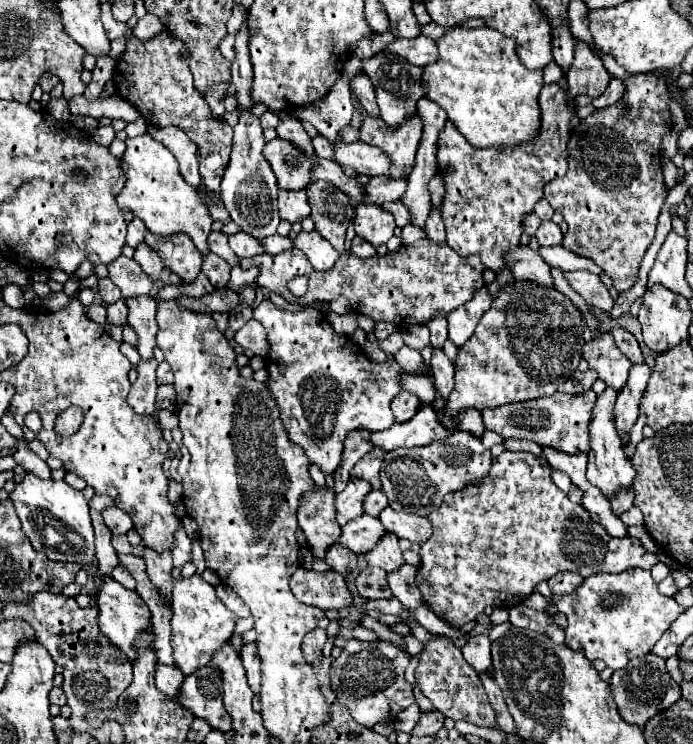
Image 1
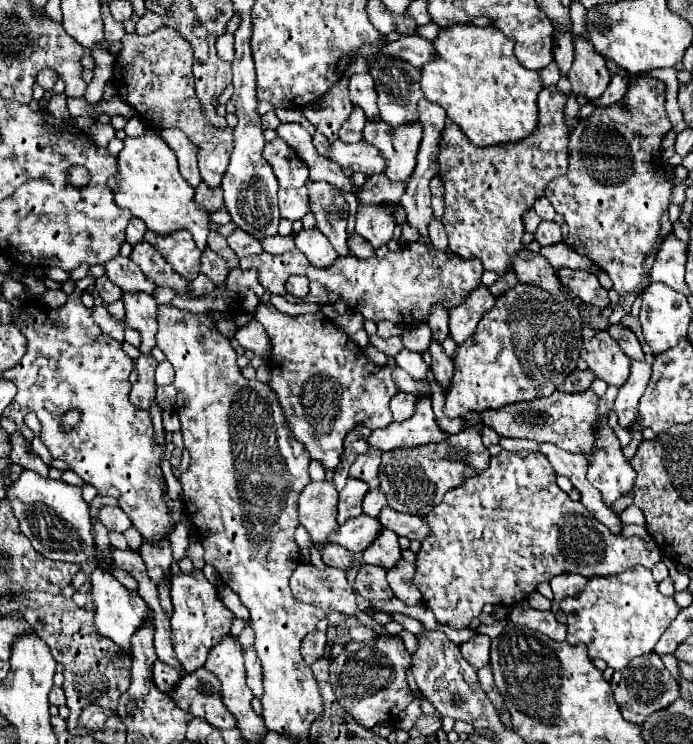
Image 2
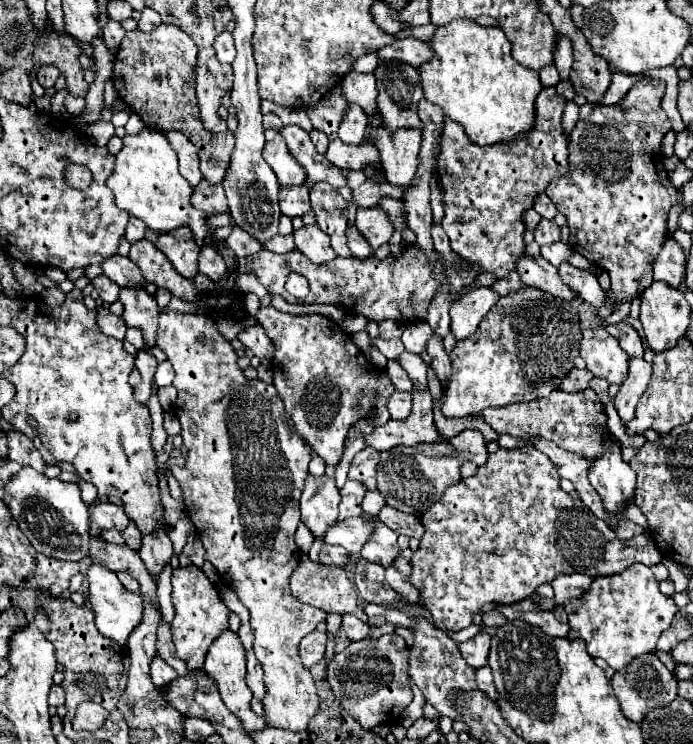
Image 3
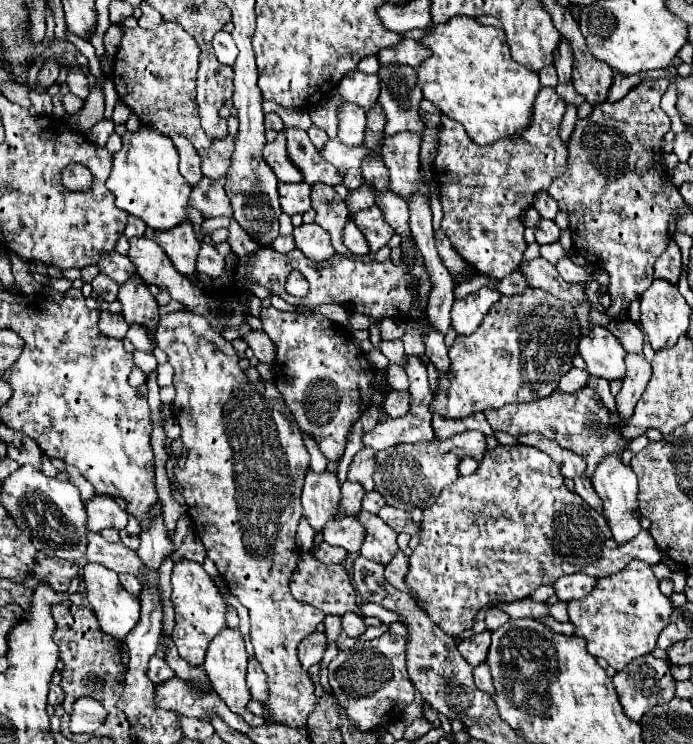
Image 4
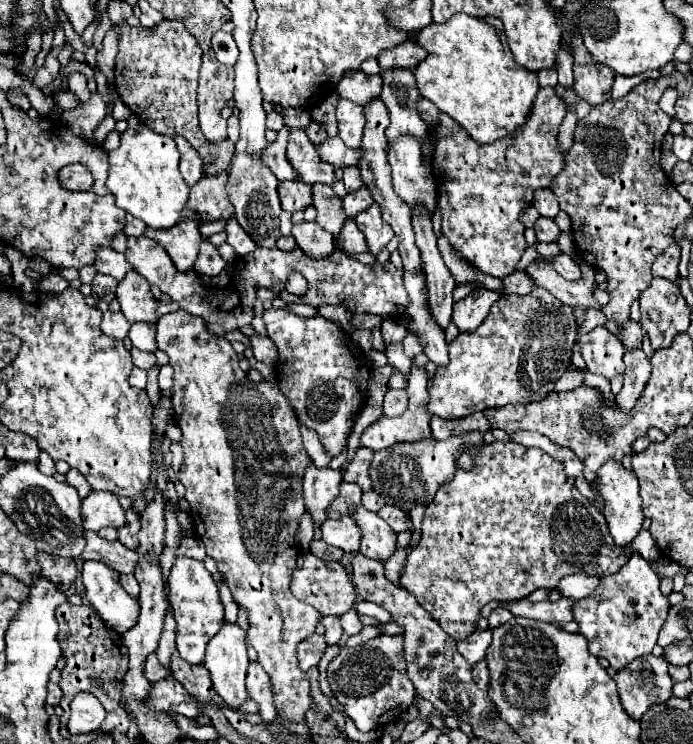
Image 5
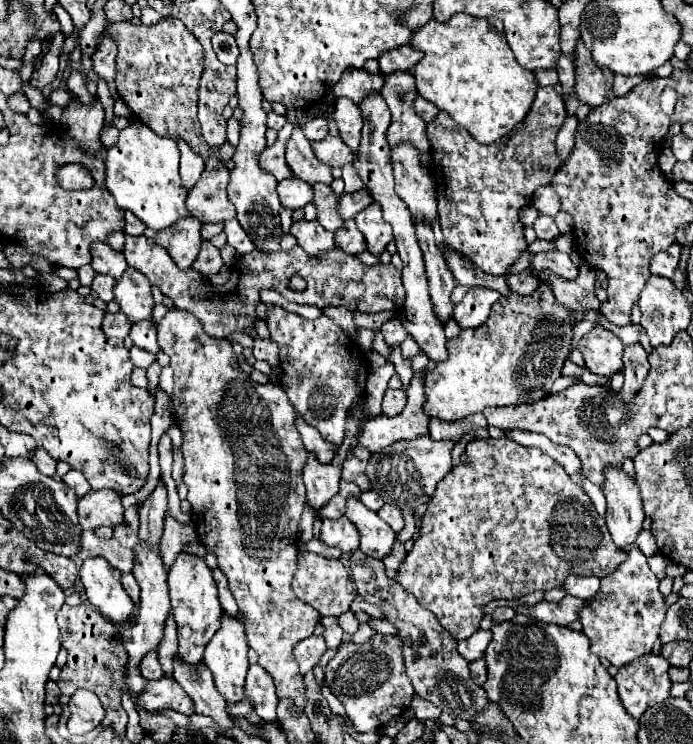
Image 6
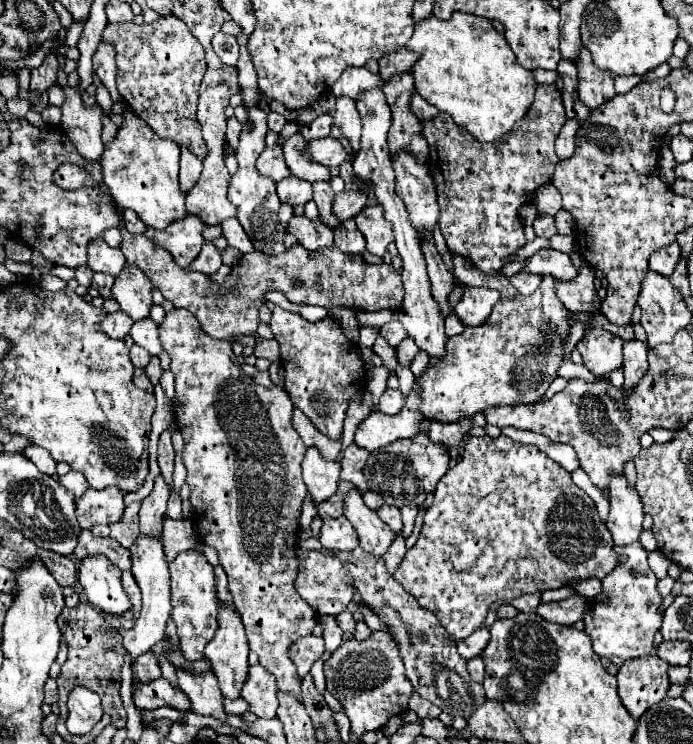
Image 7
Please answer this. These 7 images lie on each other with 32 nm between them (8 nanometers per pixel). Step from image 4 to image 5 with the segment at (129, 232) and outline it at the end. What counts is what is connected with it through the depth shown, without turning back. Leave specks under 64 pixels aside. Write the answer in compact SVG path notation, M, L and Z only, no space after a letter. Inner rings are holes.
M126 214L126 228L124 228L126 236L142 236L144 230L146 230L146 224L142 220L138 220L132 214Z

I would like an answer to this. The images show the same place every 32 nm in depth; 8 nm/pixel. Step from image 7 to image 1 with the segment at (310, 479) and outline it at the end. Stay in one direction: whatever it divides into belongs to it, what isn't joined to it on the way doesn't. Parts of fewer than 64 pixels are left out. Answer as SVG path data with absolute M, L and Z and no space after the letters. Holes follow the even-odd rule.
M314 484L304 492L298 512L300 528L306 532L308 548L324 560L324 552L338 542L340 524L336 522L336 492L328 486Z

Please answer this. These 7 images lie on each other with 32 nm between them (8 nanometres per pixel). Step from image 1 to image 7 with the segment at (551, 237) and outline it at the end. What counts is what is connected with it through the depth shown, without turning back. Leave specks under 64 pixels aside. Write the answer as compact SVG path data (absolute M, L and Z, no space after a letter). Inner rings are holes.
M538 214L532 226L534 226L534 230L536 230L536 236L544 236L544 238L550 238L552 234L556 234L556 226L554 226L554 218L552 218L552 216L544 216L544 214Z

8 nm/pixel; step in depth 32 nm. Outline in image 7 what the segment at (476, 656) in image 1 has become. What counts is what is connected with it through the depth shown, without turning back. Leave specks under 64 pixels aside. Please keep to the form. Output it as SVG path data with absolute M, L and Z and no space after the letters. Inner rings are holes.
M480 628L476 632L472 632L472 636L464 638L464 640L458 640L458 654L464 658L464 660L470 660L474 656L480 656L480 652L484 650L484 646L488 644L490 640L490 632L486 628Z

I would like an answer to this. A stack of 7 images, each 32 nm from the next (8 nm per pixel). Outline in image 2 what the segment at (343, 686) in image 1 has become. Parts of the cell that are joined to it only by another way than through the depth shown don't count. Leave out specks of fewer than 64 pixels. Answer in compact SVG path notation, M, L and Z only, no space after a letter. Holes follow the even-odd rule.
M380 636L368 642L350 642L348 648L330 660L330 684L346 712L364 728L392 724L412 702L412 690L406 682L410 654L400 636Z

